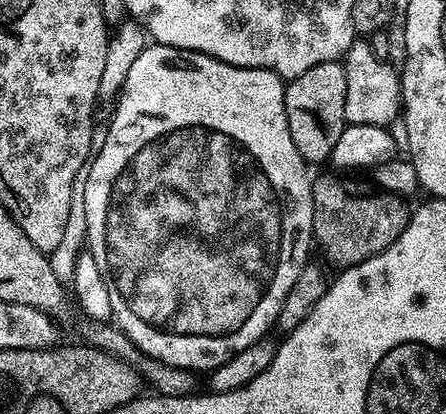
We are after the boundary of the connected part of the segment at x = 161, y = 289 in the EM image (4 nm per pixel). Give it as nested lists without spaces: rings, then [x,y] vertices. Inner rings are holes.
[[[148,44],[145,45],[144,50],[134,61],[134,64],[131,65],[130,72],[126,75],[125,84],[119,92],[119,97],[114,102],[116,111],[113,112],[112,118],[110,117],[108,122],[109,132],[106,135],[106,144],[91,159],[92,167],[86,183],[85,206],[86,228],[88,229],[86,250],[87,253],[94,256],[94,260],[98,264],[98,272],[102,272],[102,280],[106,280],[106,288],[110,291],[110,308],[112,309],[112,318],[115,325],[119,326],[122,332],[126,332],[126,336],[130,336],[130,340],[134,340],[134,344],[138,344],[138,348],[142,348],[142,352],[146,352],[166,364],[174,364],[178,368],[193,372],[201,372],[200,370],[211,372],[222,364],[226,364],[226,360],[230,360],[238,352],[242,352],[242,348],[250,348],[250,344],[261,341],[267,335],[264,333],[268,329],[271,331],[275,327],[276,317],[282,308],[282,300],[286,300],[286,292],[290,292],[290,288],[294,288],[294,280],[298,280],[309,265],[308,249],[311,251],[314,246],[312,237],[312,221],[314,220],[312,178],[310,173],[308,174],[308,170],[310,170],[309,163],[304,161],[303,156],[298,152],[298,148],[294,148],[294,140],[290,138],[290,124],[286,124],[286,104],[284,103],[285,85],[285,79],[279,78],[273,70],[255,70],[254,68],[231,66],[225,62],[218,61],[217,58],[211,58],[193,50],[179,50],[173,46]]]

